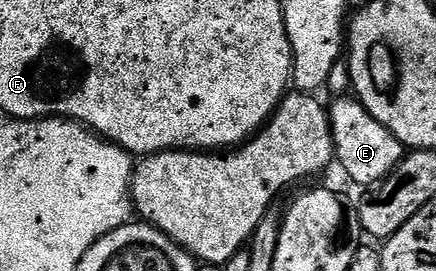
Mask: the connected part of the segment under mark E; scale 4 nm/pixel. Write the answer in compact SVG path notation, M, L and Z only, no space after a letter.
M338 96L336 100L328 106L329 126L331 127L331 135L333 136L333 152L335 154L336 164L341 164L341 169L354 181L357 185L370 185L376 187L382 181L386 181L395 171L398 163L405 157L407 152L406 146L394 133L387 131L387 127L383 127L383 123L375 120L369 112L365 110L364 105L352 96Z

